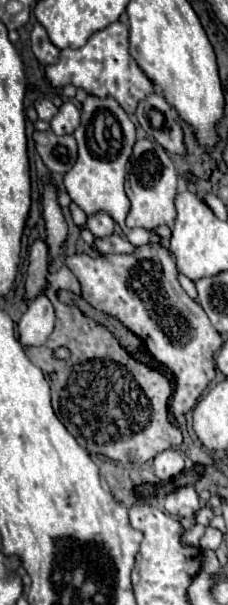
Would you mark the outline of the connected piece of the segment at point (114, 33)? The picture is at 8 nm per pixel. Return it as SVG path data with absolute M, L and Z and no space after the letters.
M120 21L108 25L106 29L96 31L88 39L88 43L80 49L62 49L58 63L46 67L46 77L54 87L74 85L86 89L86 93L90 95L98 95L98 97L110 95L122 105L122 109L126 109L128 115L134 113L142 97L156 91L152 81L144 77L138 65L134 65L134 59L128 53L128 25Z

